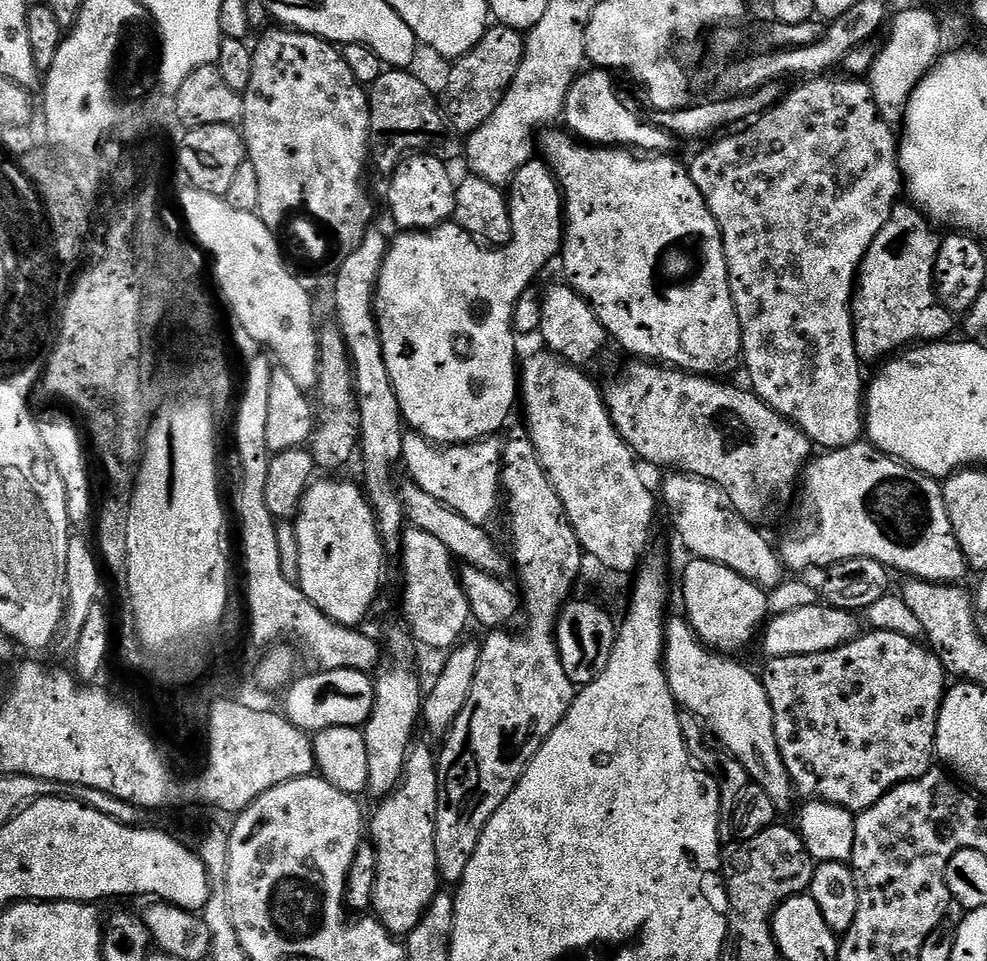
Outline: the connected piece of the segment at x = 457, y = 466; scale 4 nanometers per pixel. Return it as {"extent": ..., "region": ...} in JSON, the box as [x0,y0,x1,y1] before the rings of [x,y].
{"extent":[401,430,503,526],"region":[[[408,430],[403,436],[401,461],[406,466],[409,479],[438,499],[468,522],[486,526],[497,502],[500,502],[500,472],[503,468],[503,441],[499,437],[485,437],[463,445],[435,446],[432,441]]]}

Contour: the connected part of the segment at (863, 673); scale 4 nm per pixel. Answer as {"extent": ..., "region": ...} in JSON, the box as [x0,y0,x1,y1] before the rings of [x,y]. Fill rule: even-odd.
{"extent":[762,631,946,814],"region":[[[865,631],[843,648],[832,652],[819,652],[809,656],[778,656],[767,661],[768,669],[762,672],[764,689],[770,698],[774,710],[774,728],[778,738],[778,750],[786,762],[786,770],[792,779],[792,786],[797,797],[809,800],[825,800],[827,804],[837,804],[854,814],[865,812],[874,802],[878,802],[892,788],[908,780],[916,780],[933,771],[936,756],[936,727],[940,717],[940,707],[946,691],[946,673],[944,664],[935,651],[929,650],[920,640],[911,640],[902,634],[893,632]]]}

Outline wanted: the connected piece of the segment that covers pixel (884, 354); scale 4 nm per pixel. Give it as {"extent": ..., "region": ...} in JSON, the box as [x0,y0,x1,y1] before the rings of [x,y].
{"extent":[852,202,958,365],"region":[[[897,202],[890,222],[878,230],[878,238],[870,246],[866,258],[860,264],[856,278],[856,291],[852,297],[852,325],[856,355],[865,365],[875,360],[884,362],[893,354],[915,345],[917,342],[944,342],[955,328],[958,320],[946,306],[940,304],[936,296],[935,266],[942,236],[930,223],[927,215],[911,202]]]}

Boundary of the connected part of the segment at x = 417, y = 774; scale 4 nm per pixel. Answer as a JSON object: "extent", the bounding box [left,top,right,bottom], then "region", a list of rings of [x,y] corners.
{"extent":[370,743,442,938],"region":[[[417,743],[408,754],[404,779],[391,795],[379,801],[380,809],[370,820],[370,840],[376,845],[378,853],[378,882],[374,886],[371,911],[375,919],[397,938],[407,937],[409,932],[415,930],[442,888],[436,853],[439,801],[437,753]]]}

